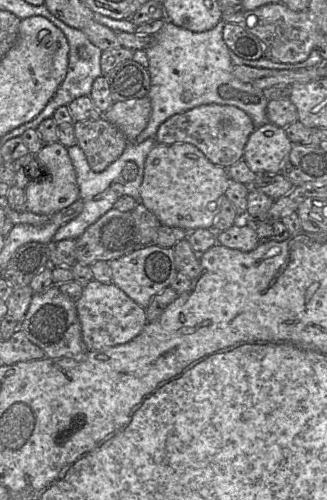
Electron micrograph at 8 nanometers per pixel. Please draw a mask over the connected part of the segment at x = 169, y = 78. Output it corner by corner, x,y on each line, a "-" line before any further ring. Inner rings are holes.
166,20
164,26
153,34
153,42
145,50
149,61
148,71
151,79
150,91
148,93
151,102
151,115
147,126
134,142
140,143
146,139
154,138
159,126
169,117
207,104
235,106
250,116
256,128
269,123
266,113
269,101
263,94
264,89
245,83
234,75
234,64
230,58
230,49
223,39
223,28
226,23
221,20
214,28
208,31
193,32

